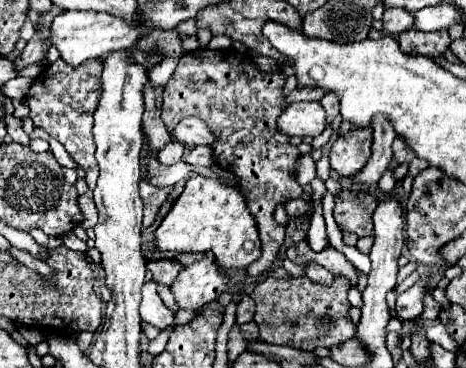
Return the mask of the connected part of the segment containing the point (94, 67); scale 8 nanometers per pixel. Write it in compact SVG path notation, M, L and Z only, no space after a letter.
M101 59L85 61L79 67L69 67L63 61L55 61L47 65L43 73L37 75L29 93L29 117L33 119L35 127L45 129L51 137L55 137L65 151L75 159L75 163L85 171L85 181L89 191L78 199L84 220L80 224L85 230L93 228L98 220L98 211L93 200L93 185L97 183L99 169L95 161L93 149L93 109L97 109L97 97L101 97Z

